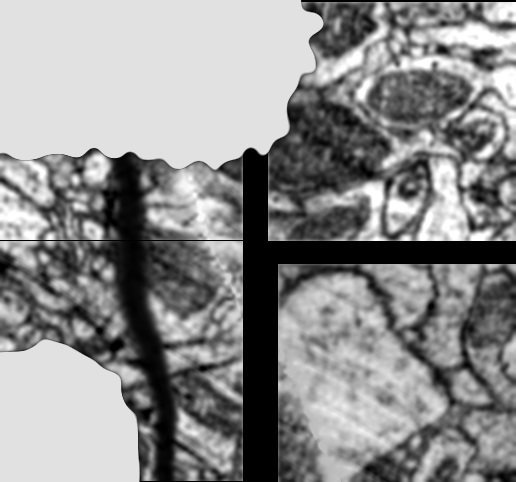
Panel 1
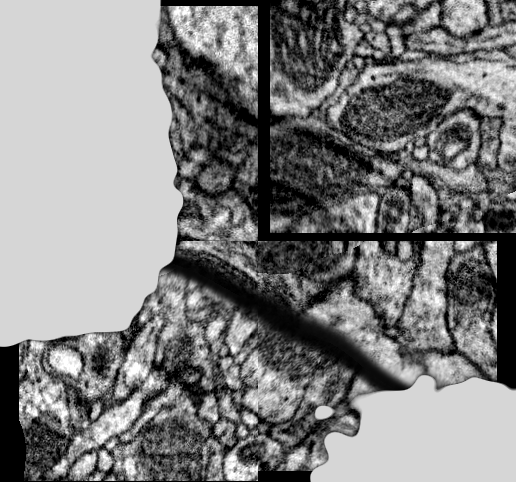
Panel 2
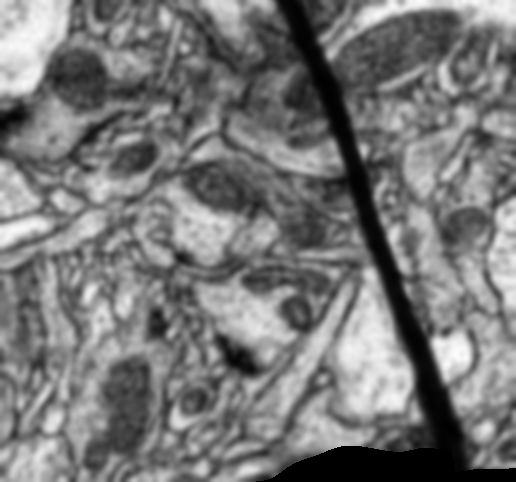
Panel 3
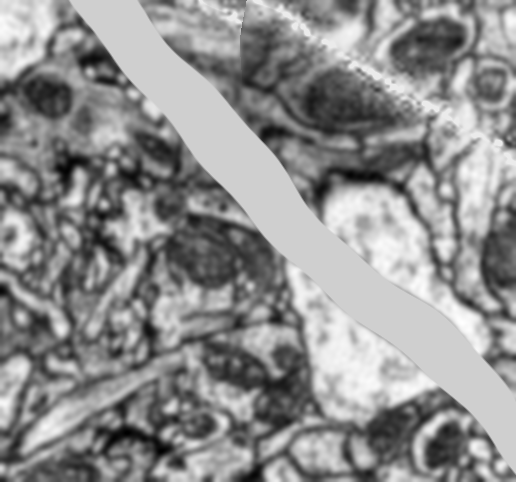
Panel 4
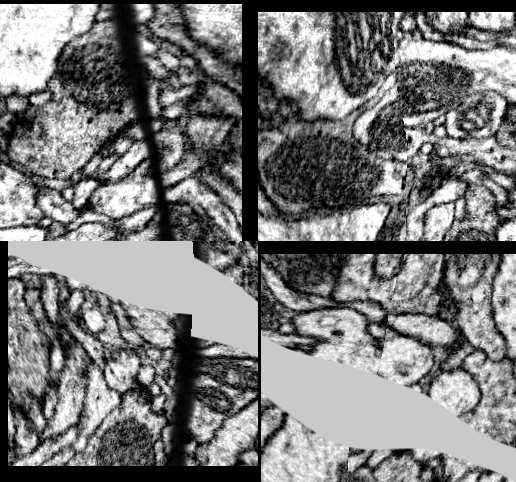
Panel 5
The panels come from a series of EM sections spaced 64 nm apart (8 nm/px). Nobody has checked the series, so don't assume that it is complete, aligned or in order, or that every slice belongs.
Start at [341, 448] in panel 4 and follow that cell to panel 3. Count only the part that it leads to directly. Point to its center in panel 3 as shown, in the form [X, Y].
[316, 436]

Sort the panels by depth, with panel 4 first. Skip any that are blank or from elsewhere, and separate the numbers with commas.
4, 1, 2, 5, 3

